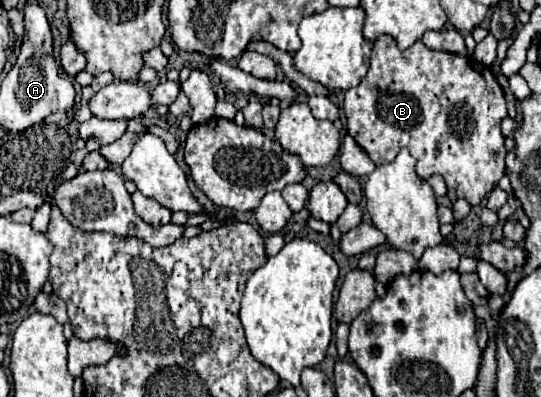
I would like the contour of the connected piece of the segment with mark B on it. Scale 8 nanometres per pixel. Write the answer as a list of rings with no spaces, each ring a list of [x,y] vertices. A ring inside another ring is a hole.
[[[382,35],[374,43],[372,63],[366,77],[358,87],[346,91],[344,111],[348,117],[348,133],[368,153],[374,165],[394,161],[398,149],[408,147],[418,163],[416,173],[422,179],[440,175],[446,187],[454,189],[456,195],[466,199],[472,207],[480,205],[504,175],[506,147],[500,123],[508,115],[508,107],[496,75],[476,59],[446,51],[432,51],[422,41],[416,41],[408,49],[398,49],[390,35]]]

